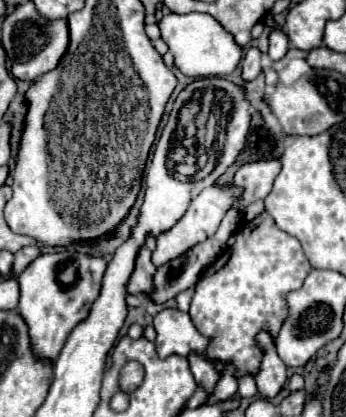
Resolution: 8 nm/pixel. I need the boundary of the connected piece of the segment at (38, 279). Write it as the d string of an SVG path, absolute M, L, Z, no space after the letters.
M52 252L40 254L20 276L18 312L28 324L28 338L32 354L40 360L54 360L76 324L84 322L90 306L100 296L100 284L106 270L104 258L94 258L80 252Z

